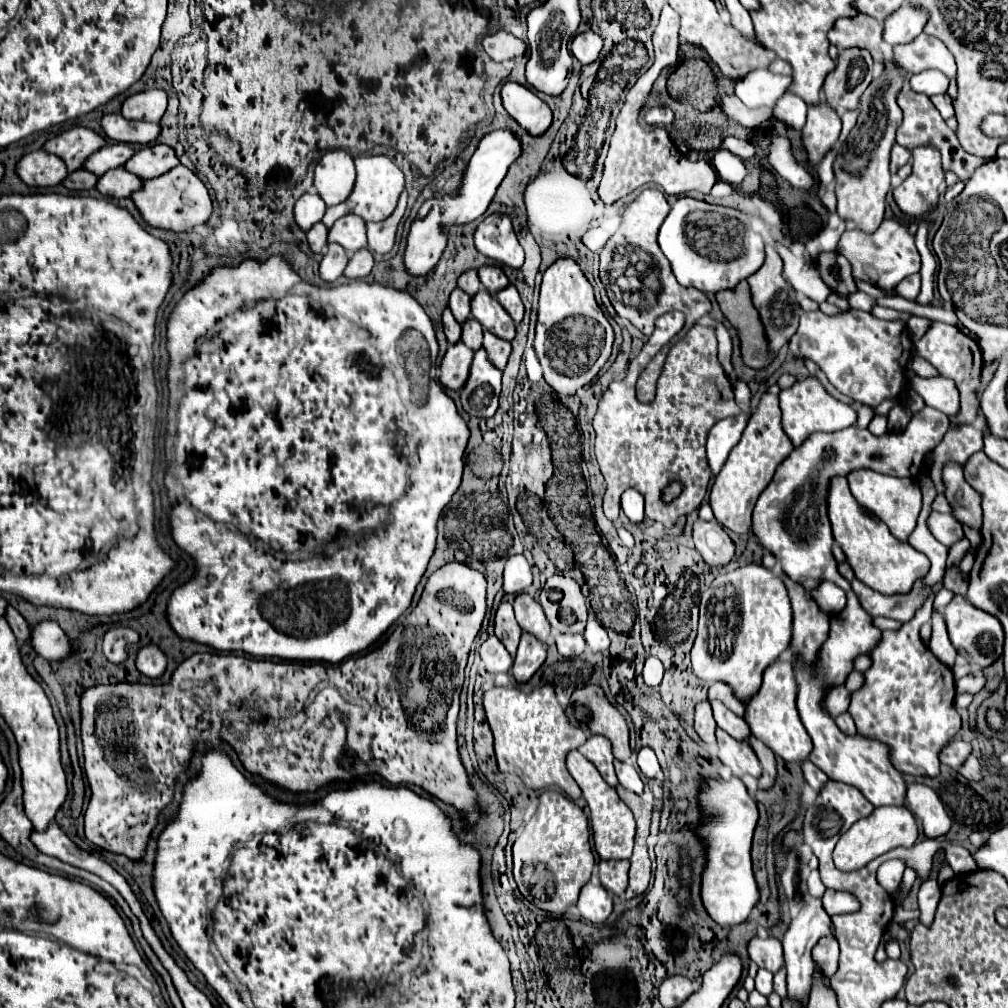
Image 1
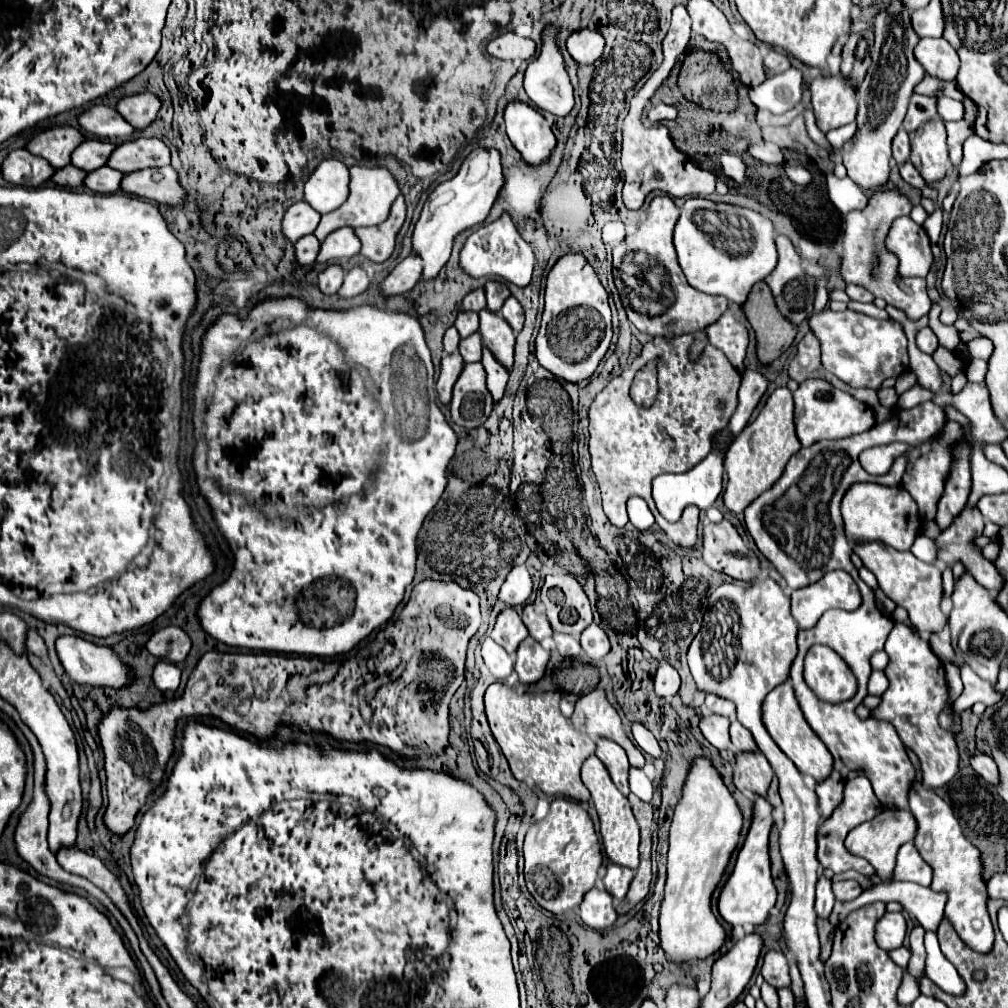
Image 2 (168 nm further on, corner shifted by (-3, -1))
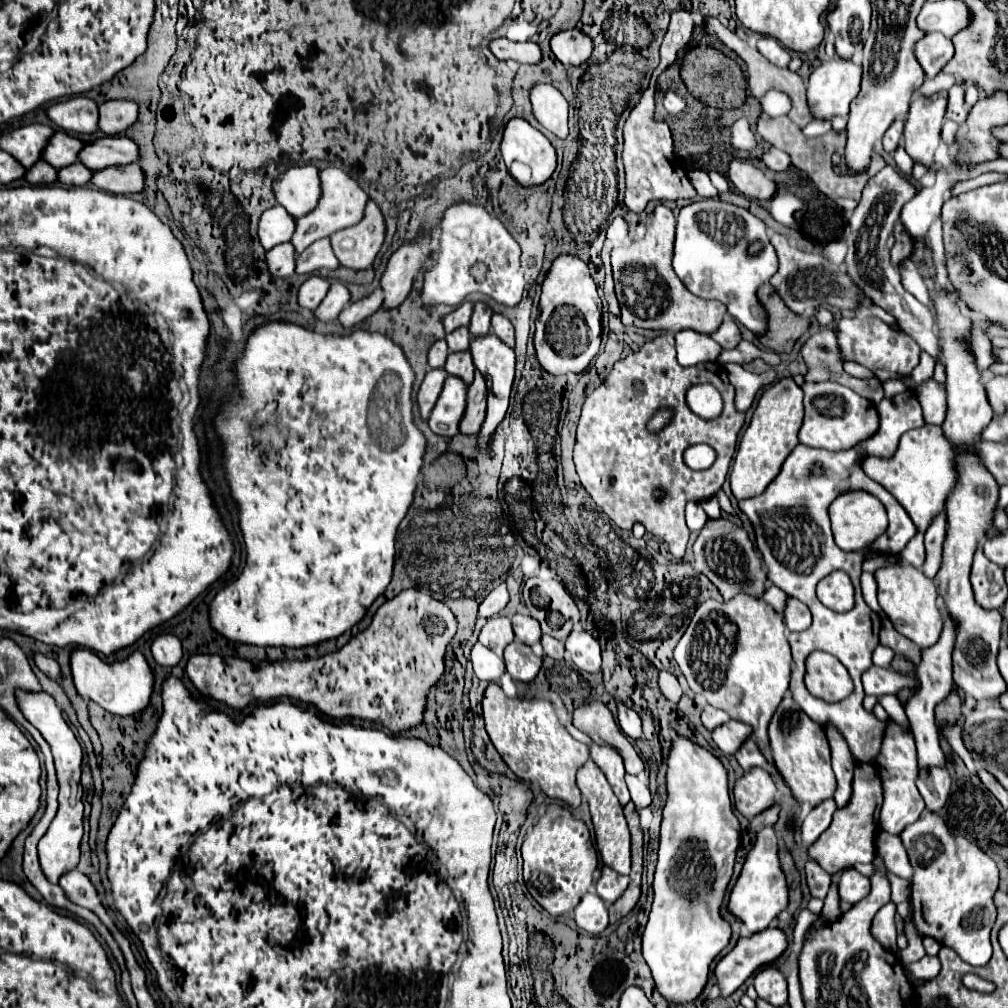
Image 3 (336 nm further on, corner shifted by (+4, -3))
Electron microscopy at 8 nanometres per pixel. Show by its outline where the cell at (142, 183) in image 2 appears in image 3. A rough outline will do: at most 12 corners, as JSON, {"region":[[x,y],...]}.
{"region":[[138,164],[96,170],[90,184],[112,194],[144,188]]}

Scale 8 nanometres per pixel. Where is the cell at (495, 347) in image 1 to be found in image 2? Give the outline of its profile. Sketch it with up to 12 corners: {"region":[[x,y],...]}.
{"region":[[487,346],[481,364],[495,402],[503,398],[509,372]]}

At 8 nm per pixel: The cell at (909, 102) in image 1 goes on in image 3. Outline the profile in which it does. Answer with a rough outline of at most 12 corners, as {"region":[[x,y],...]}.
{"region":[[940,72],[926,80],[918,94],[930,96],[954,86],[952,74]]}

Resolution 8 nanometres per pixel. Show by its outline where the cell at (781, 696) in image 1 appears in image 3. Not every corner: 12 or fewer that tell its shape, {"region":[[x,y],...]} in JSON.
{"region":[[786,692],[768,738],[798,804],[834,796],[824,728]]}

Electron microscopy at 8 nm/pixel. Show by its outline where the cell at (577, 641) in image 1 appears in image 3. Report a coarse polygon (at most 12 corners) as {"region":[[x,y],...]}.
{"region":[[543,634],[544,654],[554,660],[564,656],[564,644]]}

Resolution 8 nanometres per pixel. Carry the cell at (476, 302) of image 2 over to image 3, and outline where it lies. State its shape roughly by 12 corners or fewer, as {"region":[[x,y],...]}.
{"region":[[470,302],[460,304],[444,318],[444,330],[468,326],[472,316]]}

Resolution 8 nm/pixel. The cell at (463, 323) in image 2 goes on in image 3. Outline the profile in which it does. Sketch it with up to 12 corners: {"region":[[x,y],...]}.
{"region":[[458,328],[446,336],[450,352],[470,348],[468,328]]}

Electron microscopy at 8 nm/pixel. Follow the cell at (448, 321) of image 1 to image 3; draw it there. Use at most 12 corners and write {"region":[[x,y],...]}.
{"region":[[436,340],[428,352],[430,368],[442,368],[448,356],[446,340]]}

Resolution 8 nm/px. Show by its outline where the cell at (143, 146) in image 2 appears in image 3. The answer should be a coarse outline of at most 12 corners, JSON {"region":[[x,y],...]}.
{"region":[[124,136],[88,140],[78,160],[92,172],[138,160]]}

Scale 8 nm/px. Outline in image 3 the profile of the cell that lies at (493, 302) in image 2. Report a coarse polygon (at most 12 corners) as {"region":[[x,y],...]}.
{"region":[[482,302],[474,306],[470,336],[486,336],[490,332],[492,310]]}

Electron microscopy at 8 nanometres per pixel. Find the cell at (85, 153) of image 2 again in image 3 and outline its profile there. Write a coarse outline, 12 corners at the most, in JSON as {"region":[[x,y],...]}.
{"region":[[62,130],[50,136],[40,158],[54,168],[76,162],[82,140]]}

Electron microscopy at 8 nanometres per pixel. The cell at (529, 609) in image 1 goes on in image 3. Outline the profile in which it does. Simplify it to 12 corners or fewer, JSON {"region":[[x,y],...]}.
{"region":[[512,616],[516,640],[540,642],[540,624],[532,616]]}

